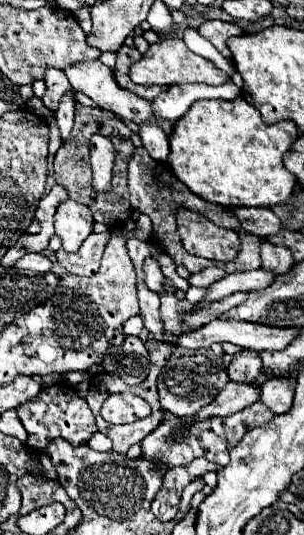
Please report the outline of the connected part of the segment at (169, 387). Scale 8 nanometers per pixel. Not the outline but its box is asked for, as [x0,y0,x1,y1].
[158,355,228,417]

